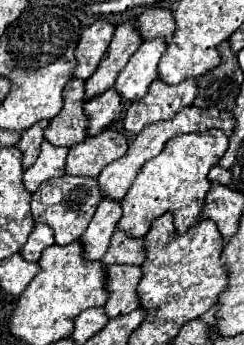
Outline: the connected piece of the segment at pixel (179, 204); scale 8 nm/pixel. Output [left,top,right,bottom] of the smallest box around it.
[118,128,228,238]

